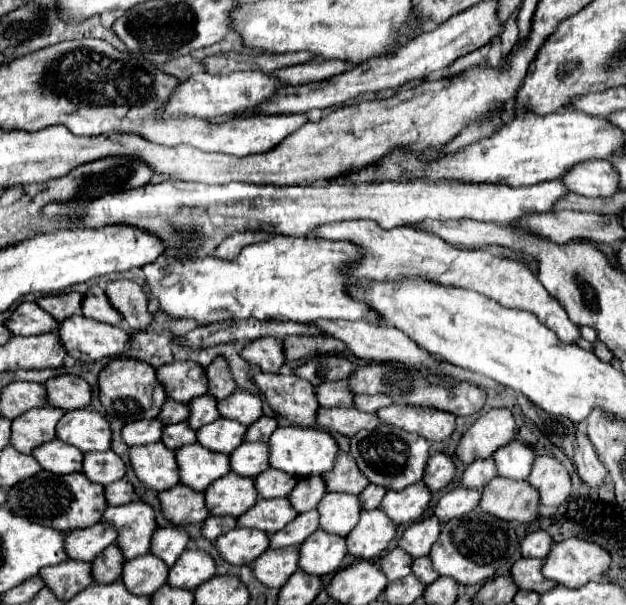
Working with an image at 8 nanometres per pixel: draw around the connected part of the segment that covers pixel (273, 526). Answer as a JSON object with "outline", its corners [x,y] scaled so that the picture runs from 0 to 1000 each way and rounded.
{"outline":[[[438,823],[438,826],[412,826],[399,843],[377,856],[383,873],[409,873],[428,883],[450,876],[463,860],[473,856],[460,823]]]}

